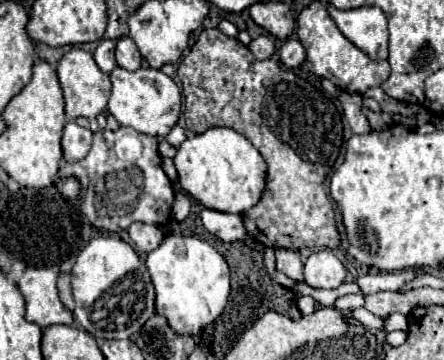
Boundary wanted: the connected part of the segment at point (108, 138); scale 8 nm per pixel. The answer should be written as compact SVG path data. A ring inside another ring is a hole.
M120 128L118 132L112 132L112 130L96 132L92 150L88 152L88 156L74 164L66 162L64 166L60 166L58 176L60 178L72 176L80 182L80 210L90 220L90 224L98 230L120 232L120 230L128 230L132 222L164 226L172 214L174 188L160 166L158 140L152 136L138 134L142 152L134 162L124 162L114 152L114 142L124 132L126 128ZM108 174L114 174L114 176L108 176Z

